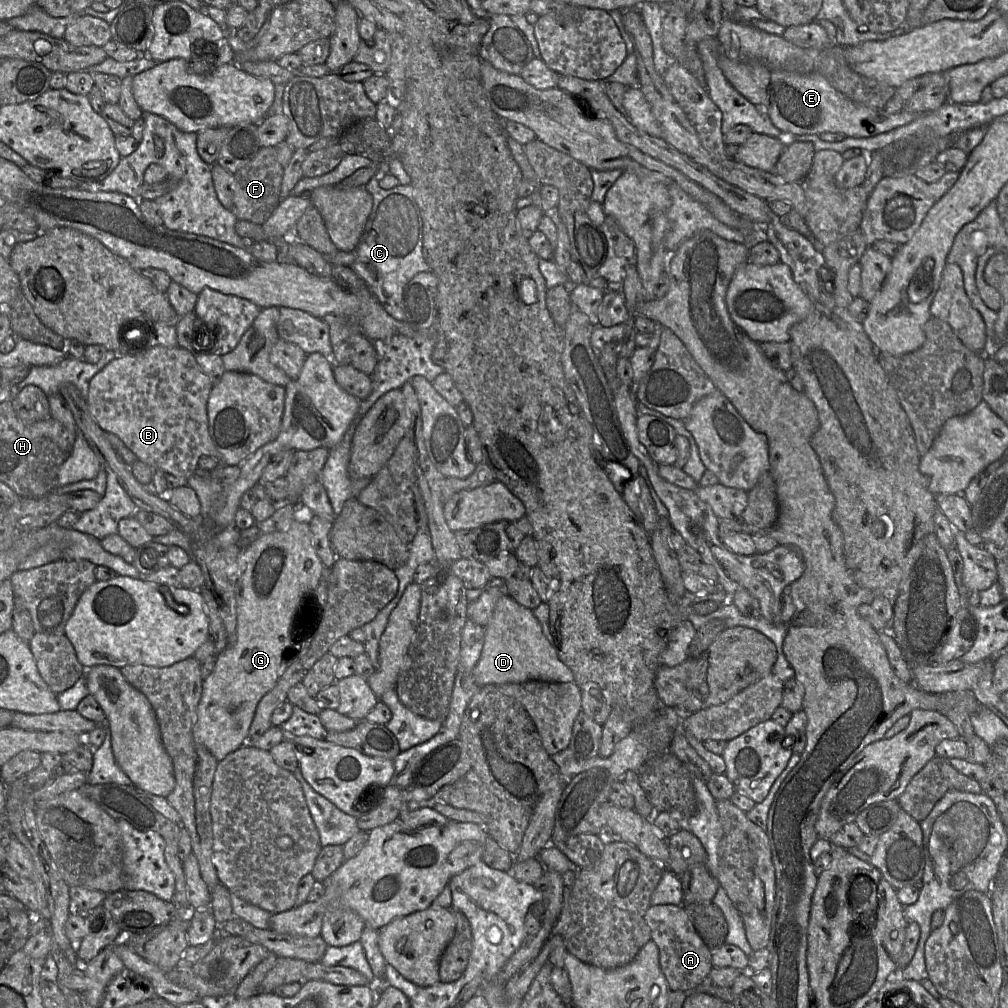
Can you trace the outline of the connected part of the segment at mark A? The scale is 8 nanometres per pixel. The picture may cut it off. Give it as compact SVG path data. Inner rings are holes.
M651 905L644 916L651 930L651 940L659 949L659 964L671 991L692 992L708 979L713 968L712 951L695 930L693 923L682 905Z

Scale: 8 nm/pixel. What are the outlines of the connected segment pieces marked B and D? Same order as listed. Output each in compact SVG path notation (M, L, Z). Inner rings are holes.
M123 344L123 353L118 354L91 379L86 401L99 426L107 433L118 436L139 460L154 470L189 478L197 470L201 456L212 456L224 465L209 434L207 403L212 387L210 378L196 361L195 352L178 346L143 347Z
M503 594L496 602L485 627L481 656L472 674L479 687L526 681L574 682L571 670L560 661L556 648L543 635L532 610L520 605L508 594Z

